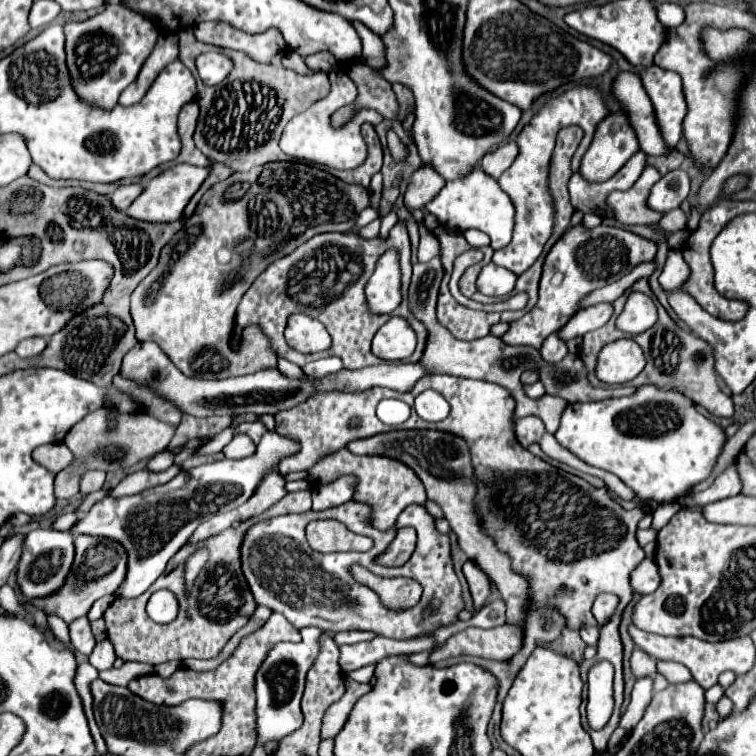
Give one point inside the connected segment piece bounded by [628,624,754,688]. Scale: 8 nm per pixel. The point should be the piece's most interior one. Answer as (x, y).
(706, 660)

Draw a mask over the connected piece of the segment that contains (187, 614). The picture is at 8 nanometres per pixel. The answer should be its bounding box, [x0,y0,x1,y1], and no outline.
[104,490,310,664]

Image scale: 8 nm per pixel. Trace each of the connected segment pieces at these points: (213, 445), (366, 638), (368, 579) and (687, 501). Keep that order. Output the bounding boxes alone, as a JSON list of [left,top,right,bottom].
[[198,414,258,454],[336,632,380,646],[350,564,422,610],[683,462,742,508]]

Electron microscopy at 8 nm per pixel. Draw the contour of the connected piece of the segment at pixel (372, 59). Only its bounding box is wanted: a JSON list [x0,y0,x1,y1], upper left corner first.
[352,22,382,66]

